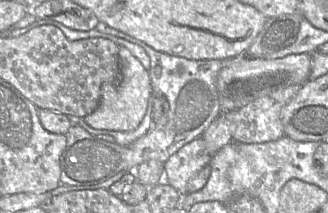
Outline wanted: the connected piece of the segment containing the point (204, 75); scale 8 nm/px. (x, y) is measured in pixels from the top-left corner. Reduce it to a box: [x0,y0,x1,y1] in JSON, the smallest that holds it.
[60,21,229,189]

